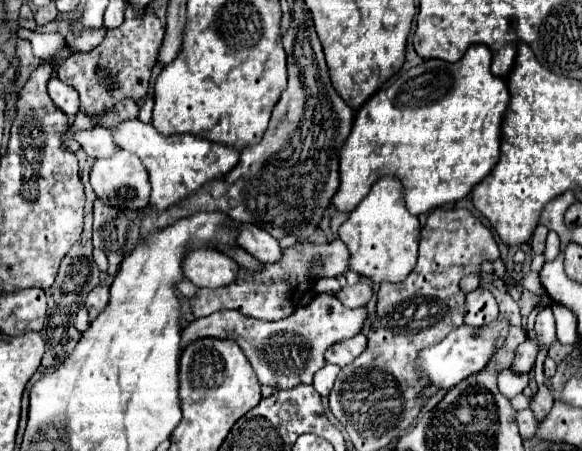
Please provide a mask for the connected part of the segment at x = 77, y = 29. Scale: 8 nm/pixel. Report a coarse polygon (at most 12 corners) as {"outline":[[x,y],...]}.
{"outline":[[54,20],[46,30],[64,36],[68,50],[90,52],[106,28],[86,30],[80,22]]}

